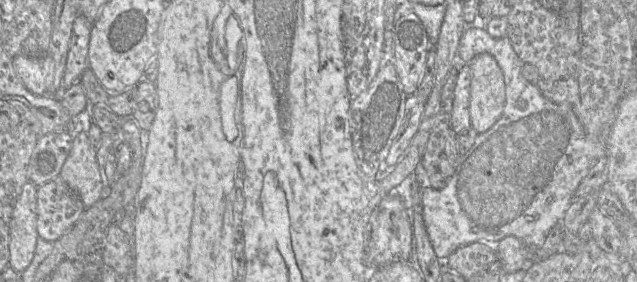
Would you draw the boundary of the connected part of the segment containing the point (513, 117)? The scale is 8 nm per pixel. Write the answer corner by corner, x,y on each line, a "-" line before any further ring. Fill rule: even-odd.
467,26
463,31
459,46
457,49
457,57
460,63
469,63
475,56
480,53
489,53
497,61
504,77
505,83
505,105
503,112
495,124
486,132
478,133
473,146
458,158
458,166
455,168
454,175
448,179
447,185
440,190
433,189
430,186
422,187
422,215
426,231
432,247
440,260
447,260
448,257
459,247
473,243
482,242
489,246
496,247
498,242
507,236
515,236
522,240
527,246
540,248
543,246
550,230
559,222
562,222
563,216
573,201
574,194
587,175
590,168
603,156
607,155
607,144
599,141
591,141
587,136
582,124
575,115
572,107
567,103
554,103
545,98
536,84
529,82
522,75
523,62
519,59
514,48
507,36
494,38
488,34
486,29
-
521,96
526,101
526,107
519,109
515,106
515,100

